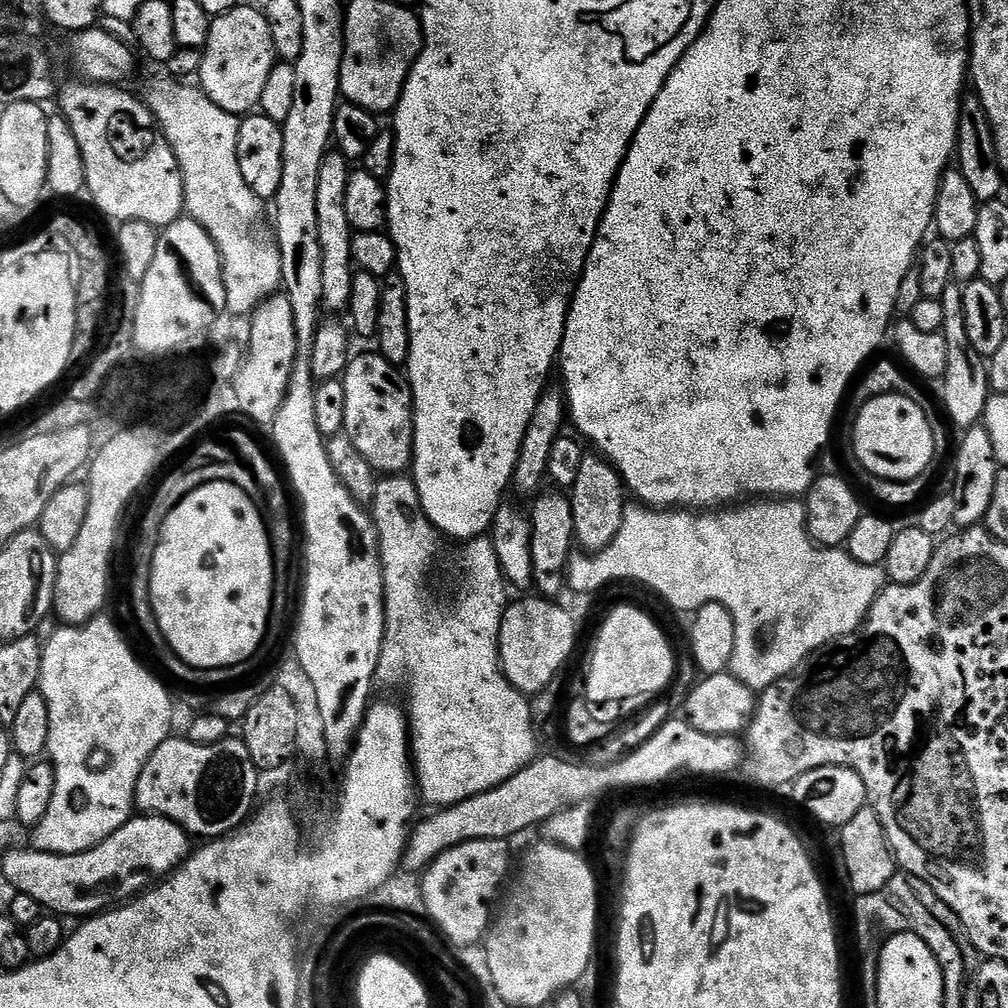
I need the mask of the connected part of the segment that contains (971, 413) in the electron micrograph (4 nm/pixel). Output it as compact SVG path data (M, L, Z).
M953 282L944 291L940 301L942 302L942 322L944 323L942 335L946 338L946 362L948 363L942 377L942 385L944 384L944 404L942 400L942 408L947 419L953 425L956 423L960 430L967 430L972 425L981 423L984 407L988 404L990 395L988 365L985 357L977 354L974 346L970 346L970 337L966 334L963 287Z

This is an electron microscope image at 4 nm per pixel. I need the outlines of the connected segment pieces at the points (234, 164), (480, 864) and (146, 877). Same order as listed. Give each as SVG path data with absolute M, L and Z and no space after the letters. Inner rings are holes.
M172 78L156 80L148 88L146 103L157 125L164 133L164 139L172 148L174 158L180 167L184 183L184 206L187 215L198 221L214 238L223 262L222 274L226 286L227 311L234 315L247 316L269 296L273 296L281 287L280 275L282 262L280 251L276 245L273 229L264 221L265 201L246 186L246 178L242 178L242 169L238 167L238 130L240 120L234 114L219 108L199 87L187 88L187 83L177 82Z
M471 840L443 852L423 873L427 919L456 946L479 945L485 939L492 899L508 876L508 847L502 840Z
M140 814L131 820L127 820L127 822L120 827L114 835L103 840L97 848L91 848L85 852L79 852L78 854L59 856L58 854L50 854L49 852L40 852L31 846L25 846L25 848L12 848L4 856L4 867L2 867L2 873L6 877L7 881L14 886L16 891L22 895L30 895L31 898L34 898L35 902L40 904L41 909L47 910L49 913L55 914L60 918L69 918L68 916L80 916L76 918L87 918L89 916L95 916L97 912L106 912L109 908L115 908L131 900L133 896L140 895L140 893L153 882L159 882L163 880L165 876L169 876L175 868L179 868L180 865L188 859L190 855L190 847L188 848L188 843L190 843L188 833L172 820L168 820L165 816L149 816L147 814Z

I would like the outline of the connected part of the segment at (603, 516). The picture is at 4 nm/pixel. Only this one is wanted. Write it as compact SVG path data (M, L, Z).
M585 454L582 466L578 466L578 478L570 489L570 499L574 510L574 540L585 553L595 554L602 551L618 534L626 507L626 489L613 464L599 454Z

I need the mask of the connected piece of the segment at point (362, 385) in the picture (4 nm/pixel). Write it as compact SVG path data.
M375 351L365 356L353 355L342 373L346 390L344 432L354 447L378 474L399 476L412 466L412 389L405 373Z

